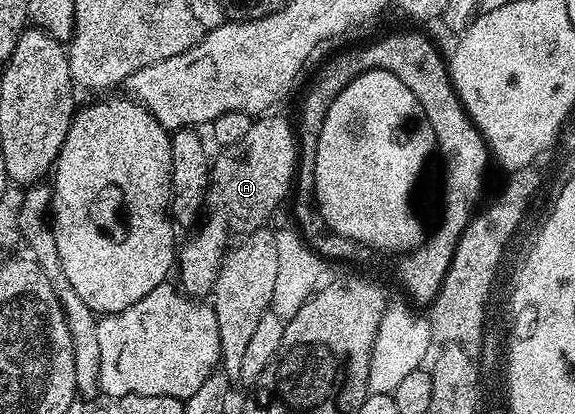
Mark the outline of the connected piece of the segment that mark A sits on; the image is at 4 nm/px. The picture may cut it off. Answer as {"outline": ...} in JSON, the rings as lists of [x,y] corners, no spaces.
{"outline":[[[273,116],[258,117],[239,144],[224,147],[221,155],[212,159],[207,213],[199,226],[201,234],[187,239],[175,258],[176,269],[181,269],[180,289],[190,296],[212,295],[221,262],[231,246],[229,229],[238,230],[241,236],[262,229],[277,205],[290,197],[299,161],[299,138],[294,123],[292,126],[285,118],[269,117]]]}

